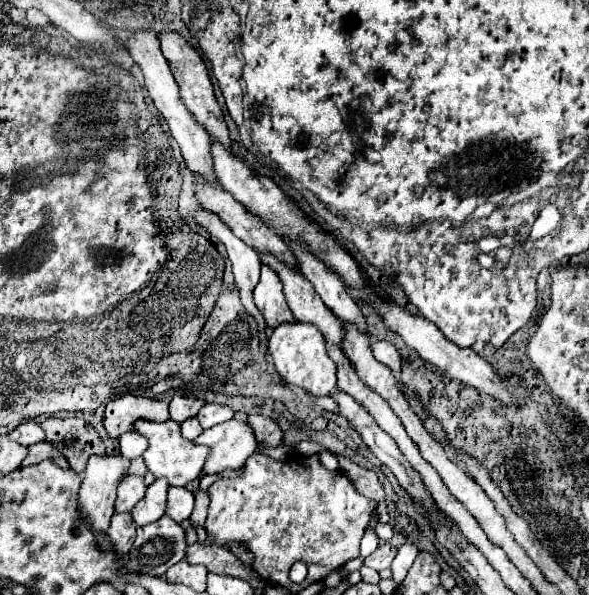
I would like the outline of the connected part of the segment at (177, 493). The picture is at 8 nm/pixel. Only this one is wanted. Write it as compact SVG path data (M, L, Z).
M169 487L165 515L171 517L173 521L181 523L181 521L189 519L191 511L193 511L193 493L185 487Z

